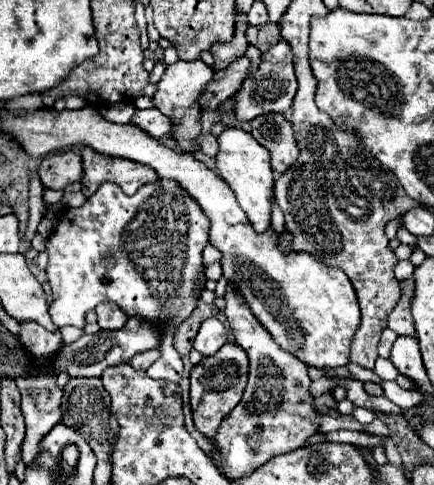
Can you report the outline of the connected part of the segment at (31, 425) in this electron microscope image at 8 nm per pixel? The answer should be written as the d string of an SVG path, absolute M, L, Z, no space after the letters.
M42 374L42 378L16 378L16 384L22 394L22 414L26 420L22 458L24 464L30 464L40 452L40 438L60 422L62 388L58 388L54 374Z

